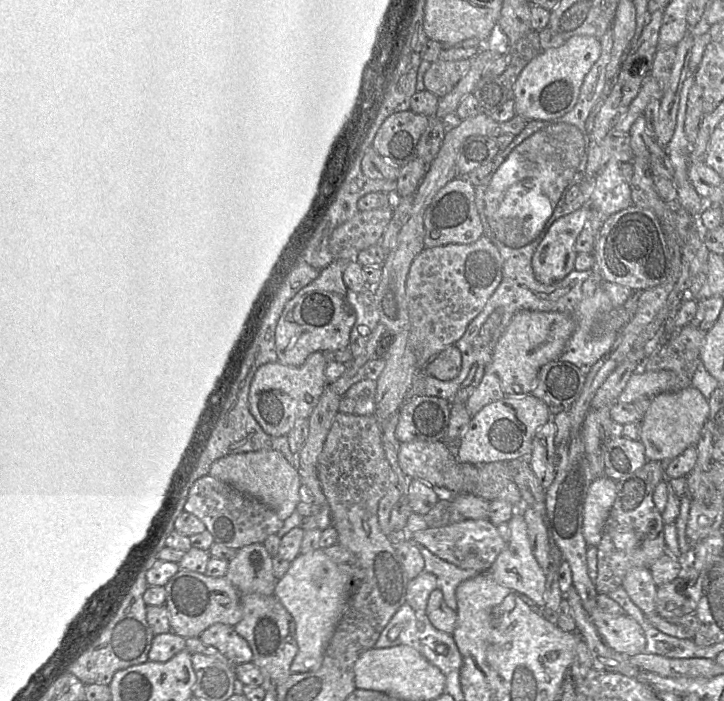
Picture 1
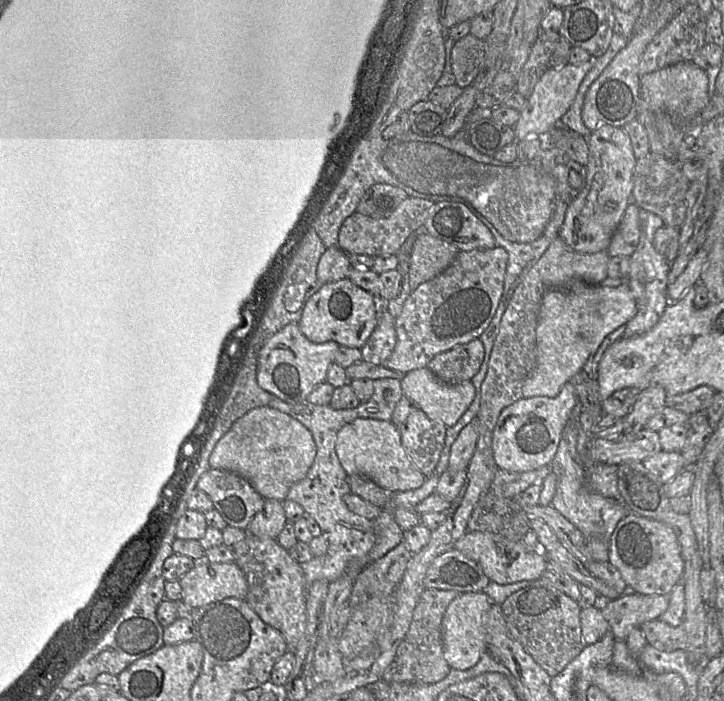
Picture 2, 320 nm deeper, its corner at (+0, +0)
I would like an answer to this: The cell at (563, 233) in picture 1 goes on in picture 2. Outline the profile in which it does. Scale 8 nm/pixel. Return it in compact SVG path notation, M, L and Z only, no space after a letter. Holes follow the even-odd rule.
M601 125L592 132L588 138L588 149L585 186L569 205L559 231L562 240L581 254L606 251L627 205L631 202L637 161L628 134L623 128L612 125Z

